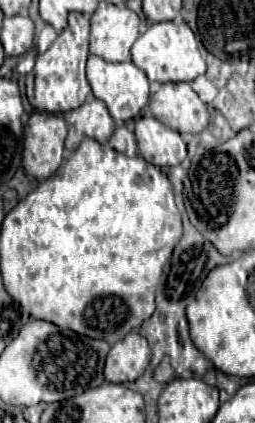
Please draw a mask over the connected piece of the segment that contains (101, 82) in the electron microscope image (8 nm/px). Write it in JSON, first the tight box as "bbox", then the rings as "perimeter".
{"bbox":[87,41,149,123],"perimeter":[[[91,41],[87,60],[87,80],[89,85],[91,85],[91,89],[93,89],[93,95],[97,99],[105,101],[111,117],[117,123],[123,123],[127,119],[137,117],[137,113],[149,101],[149,79],[147,79],[147,75],[135,63],[131,63],[131,61],[125,61],[125,63],[107,63],[105,59],[91,55]]]}

